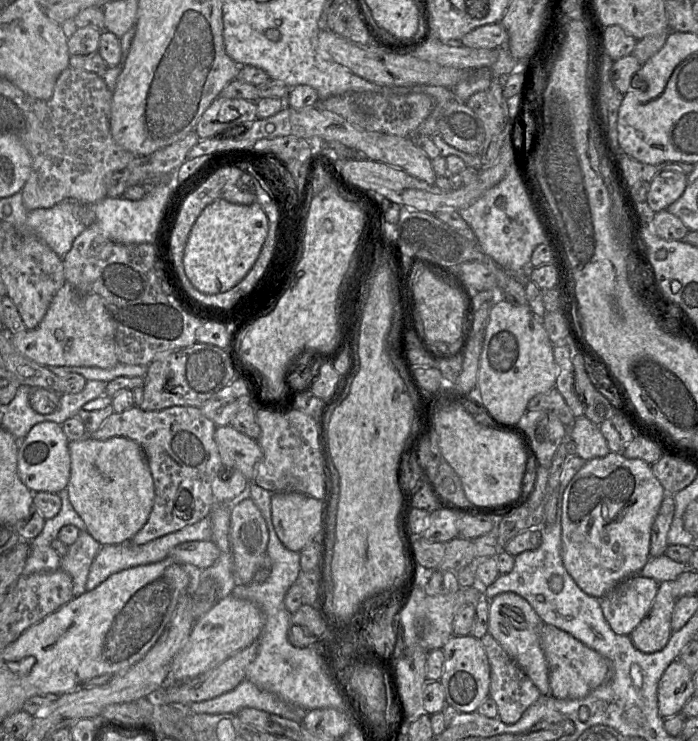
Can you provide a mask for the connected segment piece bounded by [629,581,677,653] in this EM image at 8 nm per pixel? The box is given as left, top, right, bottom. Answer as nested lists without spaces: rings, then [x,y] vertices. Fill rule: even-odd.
[[[673,581],[659,583],[649,612],[629,635],[635,648],[643,653],[654,653],[666,646],[673,633],[671,619],[676,602]]]

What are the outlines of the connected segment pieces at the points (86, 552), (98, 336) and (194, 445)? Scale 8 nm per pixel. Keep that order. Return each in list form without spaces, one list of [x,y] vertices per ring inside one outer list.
[[[80,531],[80,536],[68,546],[67,554],[61,559],[60,568],[72,579],[74,597],[86,591],[89,570],[100,548],[101,545],[87,531]]]
[[[67,281],[52,299],[38,327],[11,335],[10,340],[19,353],[44,366],[109,369],[119,363],[115,322],[103,299],[97,294],[78,292]]]
[[[133,406],[122,413],[112,413],[98,430],[87,434],[95,440],[126,437],[137,442],[146,454],[153,478],[155,497],[147,522],[131,538],[130,543],[137,545],[146,544],[209,516],[215,506],[211,484],[223,466],[214,440],[216,427],[197,407],[172,406],[159,411],[143,411],[139,406]]]

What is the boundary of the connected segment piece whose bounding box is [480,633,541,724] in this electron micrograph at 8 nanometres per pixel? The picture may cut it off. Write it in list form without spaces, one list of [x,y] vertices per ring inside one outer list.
[[[486,633],[480,641],[490,666],[489,696],[497,705],[498,718],[505,724],[515,724],[523,713],[539,699],[541,693],[491,634]]]

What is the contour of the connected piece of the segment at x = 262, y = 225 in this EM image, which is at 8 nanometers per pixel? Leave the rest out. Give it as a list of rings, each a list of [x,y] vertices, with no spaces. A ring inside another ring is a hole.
[[[219,199],[204,208],[187,239],[184,272],[192,286],[203,294],[224,293],[240,282],[255,264],[268,233],[268,219],[259,205],[230,203]]]

